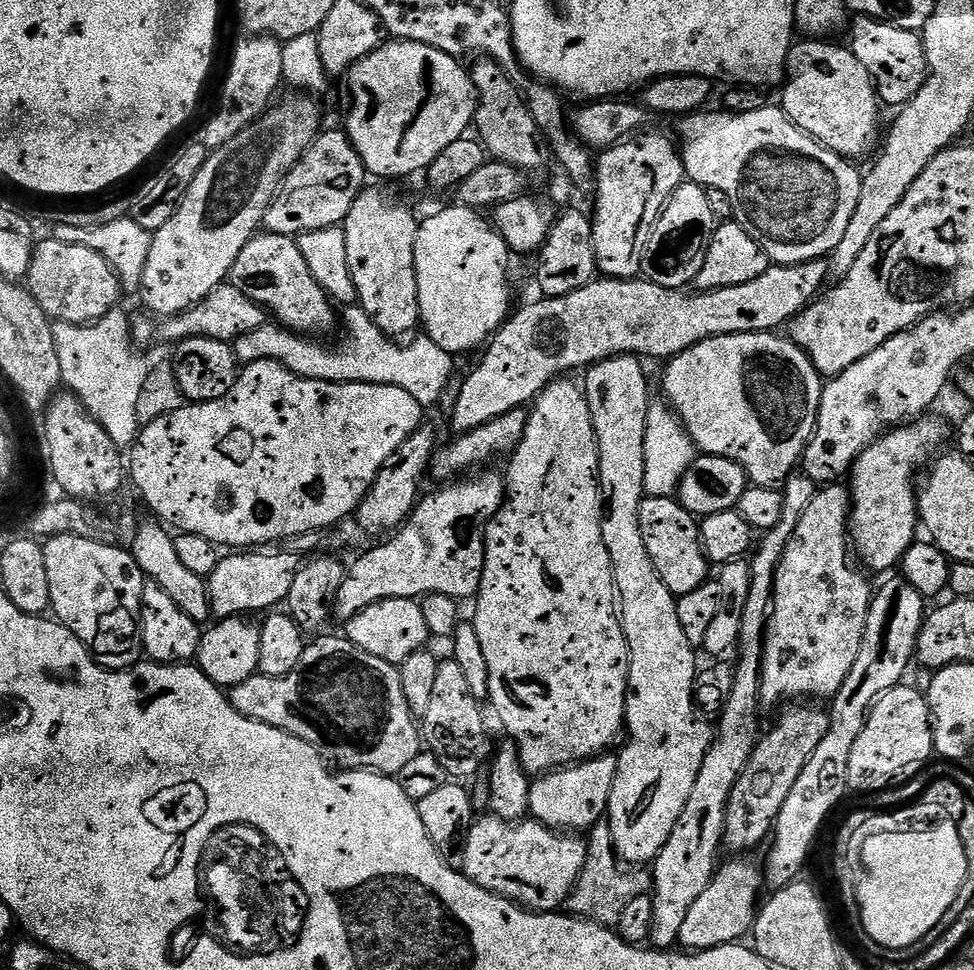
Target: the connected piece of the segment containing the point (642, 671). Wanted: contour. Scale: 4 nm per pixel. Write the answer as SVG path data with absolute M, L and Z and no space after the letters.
M611 356L609 360L591 365L586 372L588 377L582 380L598 442L600 497L604 503L602 542L606 542L606 550L610 550L620 625L628 643L628 693L624 711L628 745L618 752L618 774L614 774L606 817L616 855L628 866L644 866L647 860L648 863L655 861L666 846L674 826L678 826L678 818L682 818L682 810L686 810L686 802L690 802L690 794L694 794L698 770L702 770L702 762L714 739L713 729L708 729L709 721L696 707L697 649L686 642L686 634L678 622L677 597L666 590L666 582L658 578L658 570L654 570L654 562L650 562L650 553L646 551L646 541L642 538L642 526L638 522L638 510L646 498L646 418L650 407L648 376L640 364L643 363L638 356Z

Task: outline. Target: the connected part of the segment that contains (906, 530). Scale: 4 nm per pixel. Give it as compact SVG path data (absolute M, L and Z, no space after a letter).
M925 414L913 423L892 429L875 440L852 463L850 540L855 555L856 552L860 555L859 563L869 573L888 572L895 564L897 567L907 554L908 547L917 543L916 528L918 532L921 518L918 511L918 488L912 485L916 480L916 468L922 467L924 463L927 465L948 440L947 422L932 415Z

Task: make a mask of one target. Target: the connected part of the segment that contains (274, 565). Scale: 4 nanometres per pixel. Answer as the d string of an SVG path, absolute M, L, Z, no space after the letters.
M244 550L239 554L228 554L218 562L218 566L214 566L214 574L206 577L213 617L267 613L287 601L290 586L294 586L294 578L300 573L302 560L294 552L272 551L276 550Z

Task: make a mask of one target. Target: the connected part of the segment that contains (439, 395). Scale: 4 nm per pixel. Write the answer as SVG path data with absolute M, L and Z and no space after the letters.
M359 306L343 309L342 332L343 328L344 341L327 348L319 339L290 332L275 322L265 322L258 330L242 334L242 338L234 341L234 351L241 365L253 364L256 360L273 360L286 366L286 370L311 380L335 384L389 384L401 388L425 406L436 404L443 398L452 380L454 356L442 350L431 338L425 334L417 335L417 340L409 348L403 348L400 345L403 343L385 336L376 321Z

